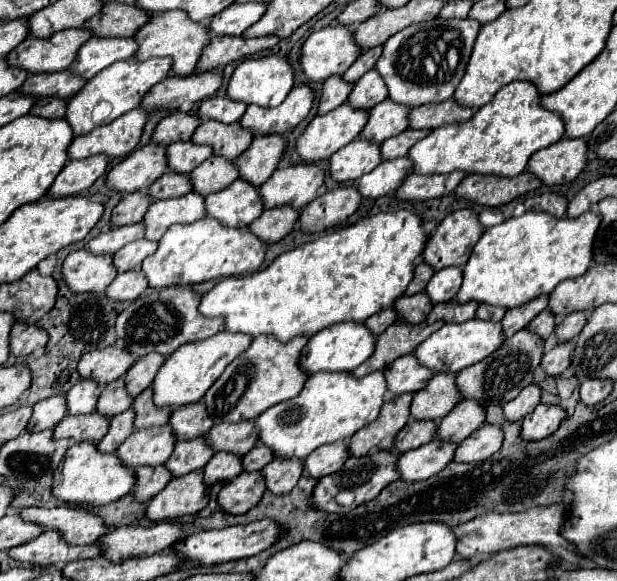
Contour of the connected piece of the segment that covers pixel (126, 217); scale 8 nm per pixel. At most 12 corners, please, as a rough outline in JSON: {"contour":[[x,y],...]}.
{"contour":[[145,191],[123,195],[111,227],[139,223],[151,199]]}

